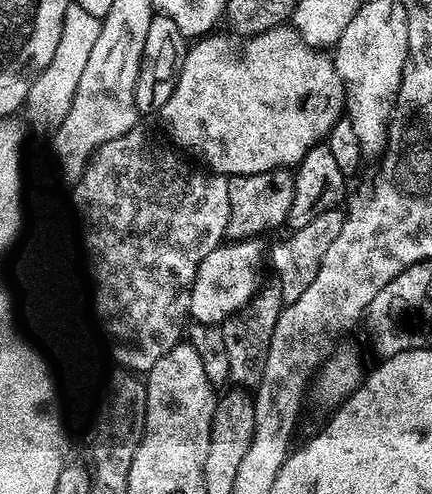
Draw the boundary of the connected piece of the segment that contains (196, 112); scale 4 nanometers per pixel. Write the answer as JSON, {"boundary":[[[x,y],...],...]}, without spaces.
{"boundary":[[[290,25],[273,27],[264,33],[247,38],[246,52],[239,59],[230,59],[230,47],[218,36],[218,33],[210,33],[199,38],[198,43],[187,50],[182,58],[182,67],[178,71],[178,78],[174,80],[172,97],[164,101],[160,112],[160,119],[166,122],[166,127],[170,130],[170,135],[174,138],[173,146],[183,152],[191,151],[194,155],[199,155],[203,159],[205,166],[211,172],[225,175],[251,175],[252,173],[264,173],[265,171],[277,171],[279,169],[293,168],[305,155],[308,149],[319,146],[329,135],[332,125],[336,125],[338,119],[343,118],[344,104],[346,101],[346,89],[342,78],[338,75],[337,68],[334,67],[334,60],[325,50],[316,48],[313,44],[306,42],[302,38],[301,32]]]}

